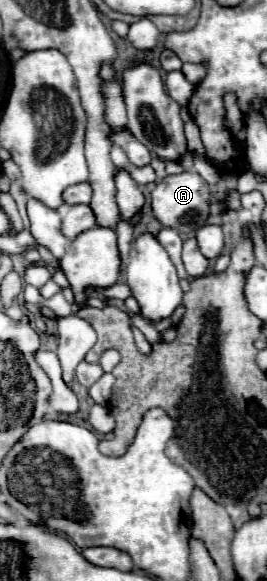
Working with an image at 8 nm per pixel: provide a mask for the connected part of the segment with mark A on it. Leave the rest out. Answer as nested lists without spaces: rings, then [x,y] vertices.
[[[185,171],[179,175],[167,175],[163,181],[159,181],[151,193],[151,205],[157,221],[163,227],[177,229],[179,233],[195,233],[207,223],[211,211],[211,197],[213,193],[209,183],[199,173]]]

